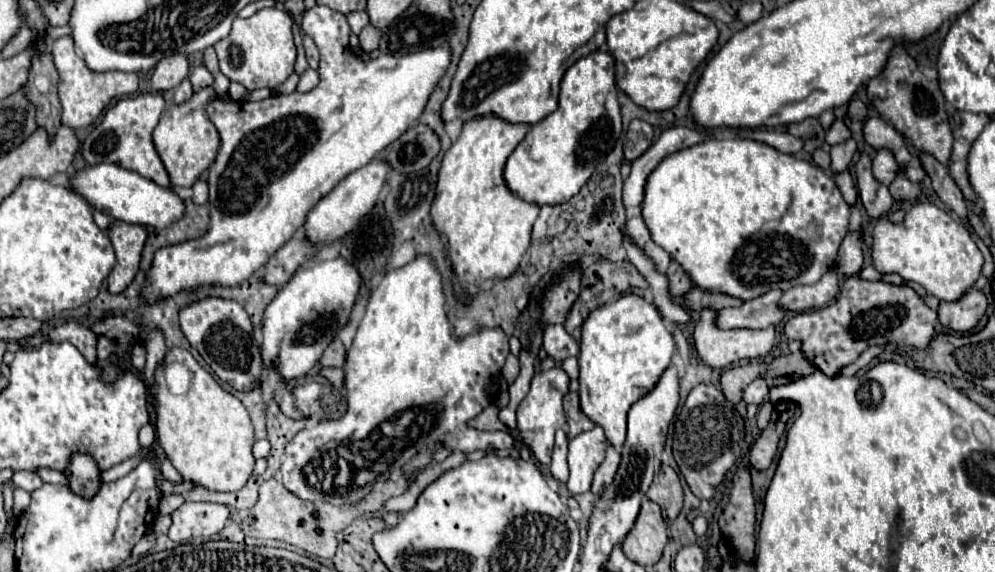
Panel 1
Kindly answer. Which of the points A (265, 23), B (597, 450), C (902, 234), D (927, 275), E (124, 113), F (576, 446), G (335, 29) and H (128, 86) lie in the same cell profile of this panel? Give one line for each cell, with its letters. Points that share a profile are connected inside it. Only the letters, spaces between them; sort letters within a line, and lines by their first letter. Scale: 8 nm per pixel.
A
B F
C D
E
G
H

